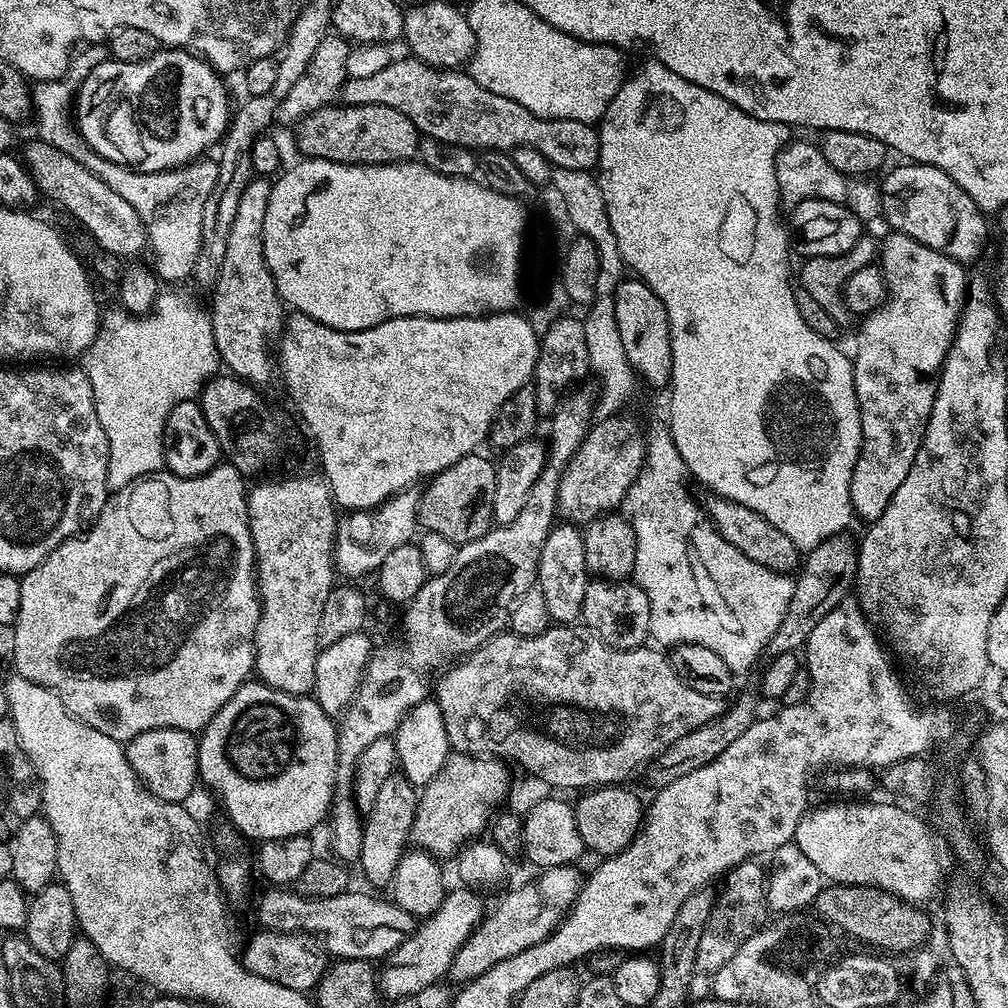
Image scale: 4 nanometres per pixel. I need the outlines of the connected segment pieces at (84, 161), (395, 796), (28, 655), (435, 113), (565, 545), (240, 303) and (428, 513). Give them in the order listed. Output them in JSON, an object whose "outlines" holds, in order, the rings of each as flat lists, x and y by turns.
{"outlines":[[[89,43,87,46,81,47,79,51,69,59,68,68,64,71,63,76,58,77,57,80,45,80,37,83,30,92,30,104,34,109,34,116,36,112,36,128,40,131,37,132,39,139,43,140,45,144,62,150,62,154,74,158,86,170,95,173,100,171,108,160,93,151,93,149,85,143,84,139,80,137,80,133,77,132,75,127,69,122,70,105,73,103,76,93,80,91,81,82,85,80,102,61,109,59,109,56,109,49,105,47,103,43]],[[394,774,386,778,382,790,378,790,378,798,374,800,374,806,366,814,362,824,364,833,358,867,361,874,376,888,387,889,392,883,394,874,398,870,398,862,404,857,412,840,417,803,417,785,410,783,403,774]],[[221,462,201,476,176,476,161,470,115,489,91,527,62,541,41,564,20,576,22,606,18,606,18,618,11,629,15,675,52,689,70,715,121,742,155,728,177,728,193,734,203,732,214,714,218,714,253,675,256,666,256,631,261,603,256,578,256,547,248,525,249,489,244,488,244,480,245,473,239,472,230,462]],[[407,58,408,60,396,60,369,76,356,76,345,79,338,89,338,100,341,105,353,104,354,106,390,106,394,110,402,110,410,122,424,136,433,136,447,144,462,146,485,152,511,153,514,148,533,148,538,150,551,162,553,169,565,168,566,170,578,170,579,172,592,172,600,162,600,134,589,121,571,120,570,118,546,118,535,116,526,106,518,106,510,98,502,98,502,94,494,94,486,90,464,70,441,70,423,64,421,60]],[[572,522,557,523,542,546,536,571,536,584,542,598,546,598,549,621,556,624,576,624,581,619,589,579,583,531]],[[253,178,242,192,227,239,222,272,210,292,212,333,223,367,252,386,271,382,274,349,286,323,286,305,278,294,264,253,264,223,272,185,271,179]],[[480,455,463,456,423,485,424,493,421,491,416,501,416,519,424,532,442,534,459,546,482,538,493,527,496,464]]]}

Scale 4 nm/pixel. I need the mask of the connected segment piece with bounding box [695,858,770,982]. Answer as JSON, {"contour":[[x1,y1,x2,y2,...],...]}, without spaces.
{"contour":[[759,859,743,860,737,868,730,869,723,877,724,885,720,888,720,893,714,896,712,900,712,908,709,910,709,917,706,918,706,930,702,930,702,938,698,942,698,958,696,959,697,981,711,981,714,974,718,974,718,970,722,970,722,966,726,966,726,962,730,962,730,958,734,958,734,954,738,954,738,950,744,942,746,942,756,932,760,931,770,920,770,909,768,907,768,875,765,865,764,868]]}

